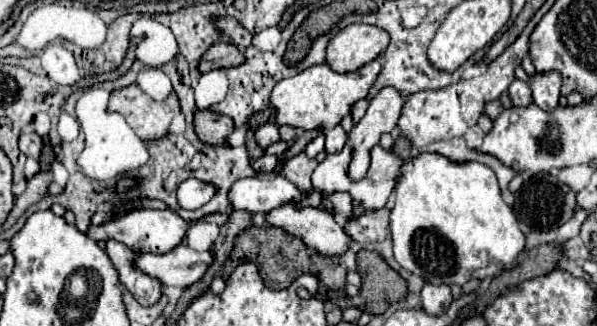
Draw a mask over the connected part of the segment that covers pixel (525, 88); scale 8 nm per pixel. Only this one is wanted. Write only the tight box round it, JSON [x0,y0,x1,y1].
[509,80,533,106]

